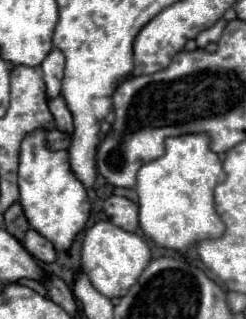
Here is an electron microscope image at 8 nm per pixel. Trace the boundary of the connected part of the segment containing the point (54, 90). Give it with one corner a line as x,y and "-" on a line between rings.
53,48
47,58
41,62
43,78
47,84
47,100
53,100
61,94
61,80
63,80
63,68
65,68
65,56
61,50

